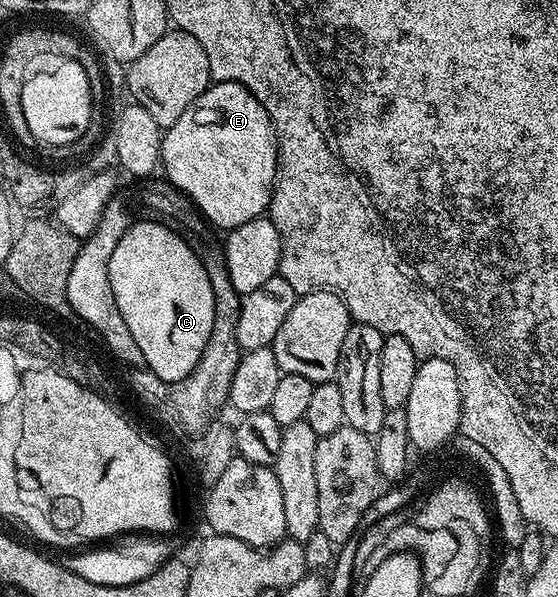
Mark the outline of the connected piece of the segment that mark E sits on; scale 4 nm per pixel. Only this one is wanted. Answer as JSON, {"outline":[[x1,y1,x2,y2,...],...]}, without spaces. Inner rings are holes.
{"outline":[[214,82,190,105,187,113,183,113,183,117,179,117,179,121,175,121,175,125,168,127,164,134,162,134,160,166,163,168,163,171,165,169,166,173,169,174,167,176,168,182,176,187,178,191,188,196,192,200,192,204,196,210,210,224,213,222,217,227,232,229,252,219,262,218,269,209,269,199,273,195,273,188,277,182,277,169,279,166,279,160,277,158,277,136,273,133,273,122,269,119,269,114,265,112,260,101,243,85,239,85,238,83]]}

